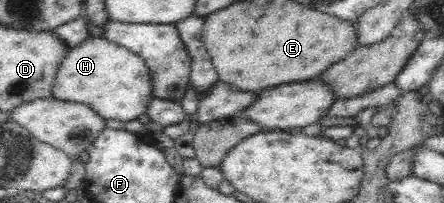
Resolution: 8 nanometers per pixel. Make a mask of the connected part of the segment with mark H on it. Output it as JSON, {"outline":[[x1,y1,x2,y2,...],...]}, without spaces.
{"outline":[[88,38,71,47,59,62,51,94,63,101,88,105,102,118,125,123,146,112,153,96,153,78,144,59,106,38]]}

